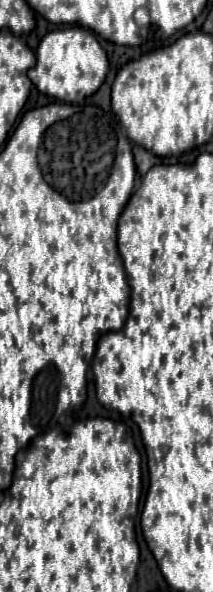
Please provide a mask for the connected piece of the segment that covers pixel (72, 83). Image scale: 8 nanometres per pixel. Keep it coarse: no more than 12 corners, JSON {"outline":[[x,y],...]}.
{"outline":[[86,27],[46,33],[28,77],[64,103],[92,95],[108,57]]}

